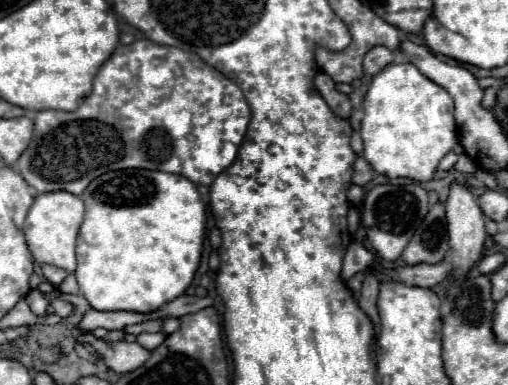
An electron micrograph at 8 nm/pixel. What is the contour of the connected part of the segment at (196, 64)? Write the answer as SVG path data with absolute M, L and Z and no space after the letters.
M138 39L130 45L120 45L112 53L94 77L92 93L76 111L36 113L34 137L16 167L24 181L38 193L62 189L80 195L90 181L112 169L156 169L182 175L198 185L210 185L234 161L248 121L250 107L244 93L220 71L206 65L192 51Z

